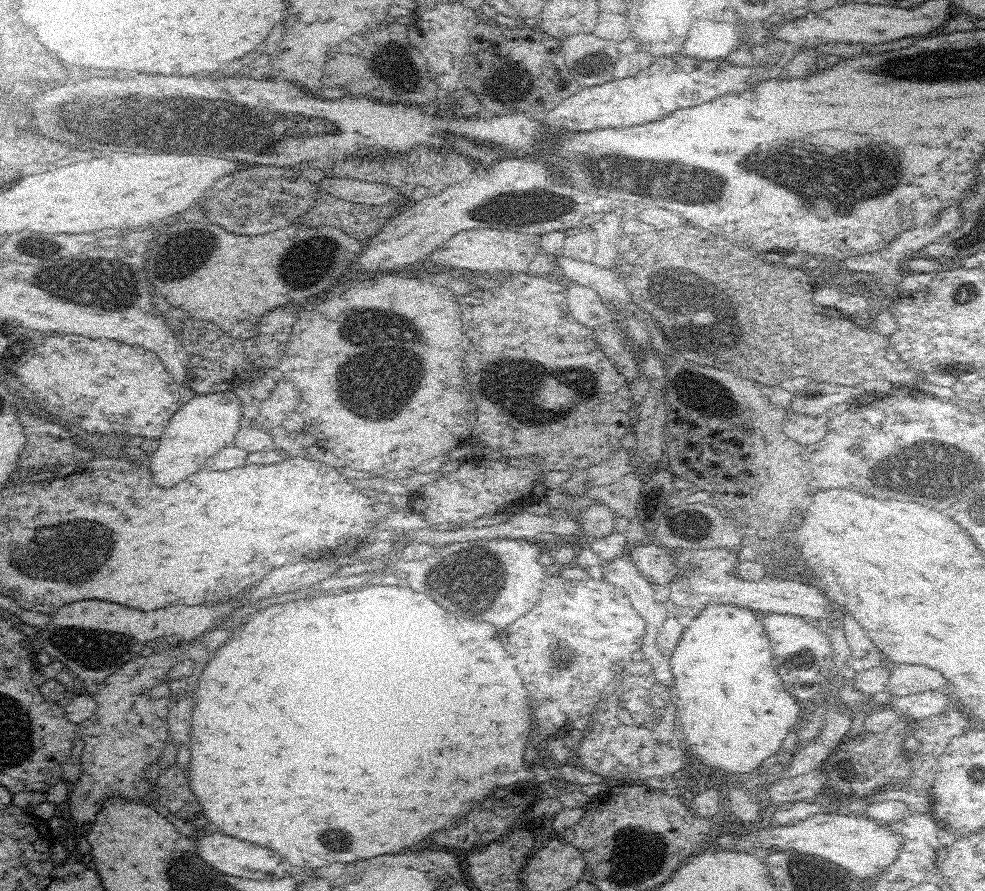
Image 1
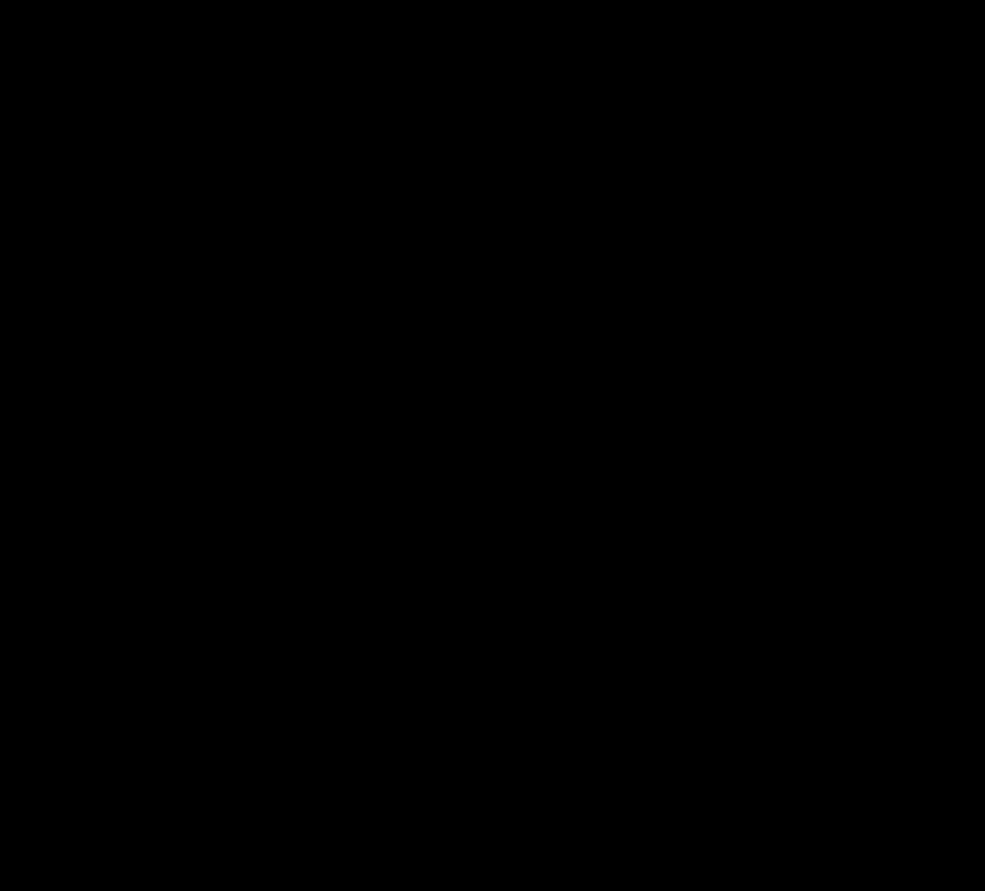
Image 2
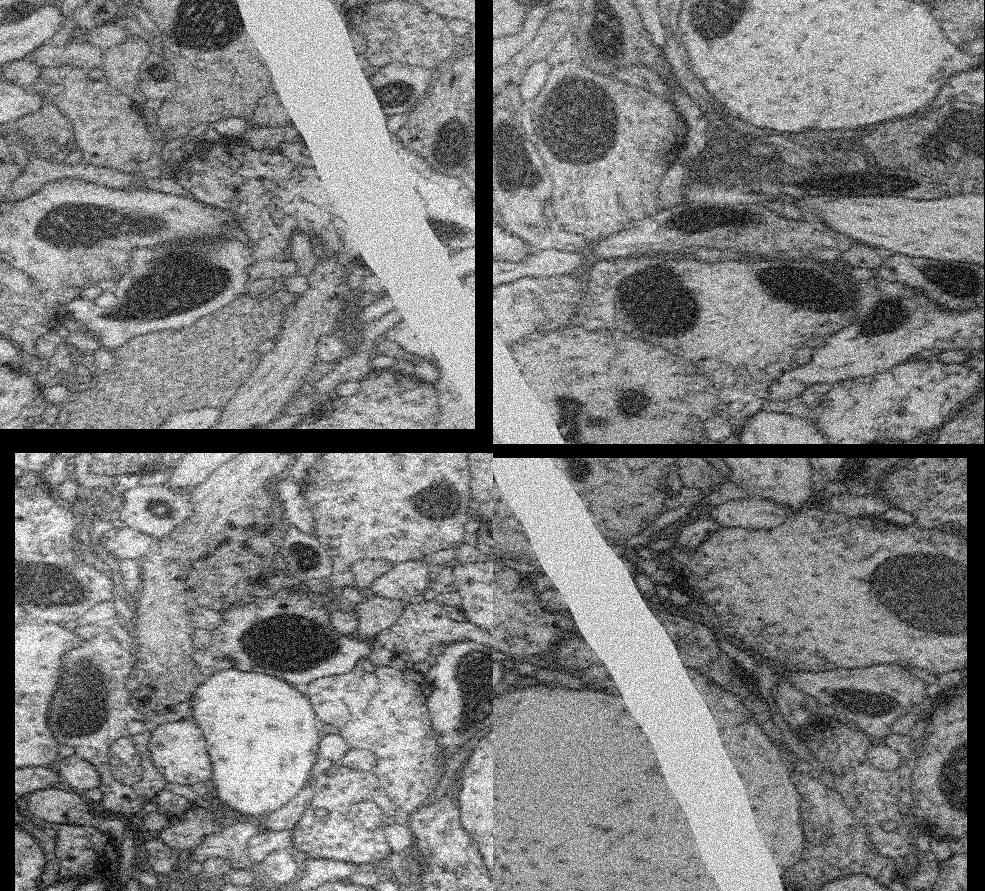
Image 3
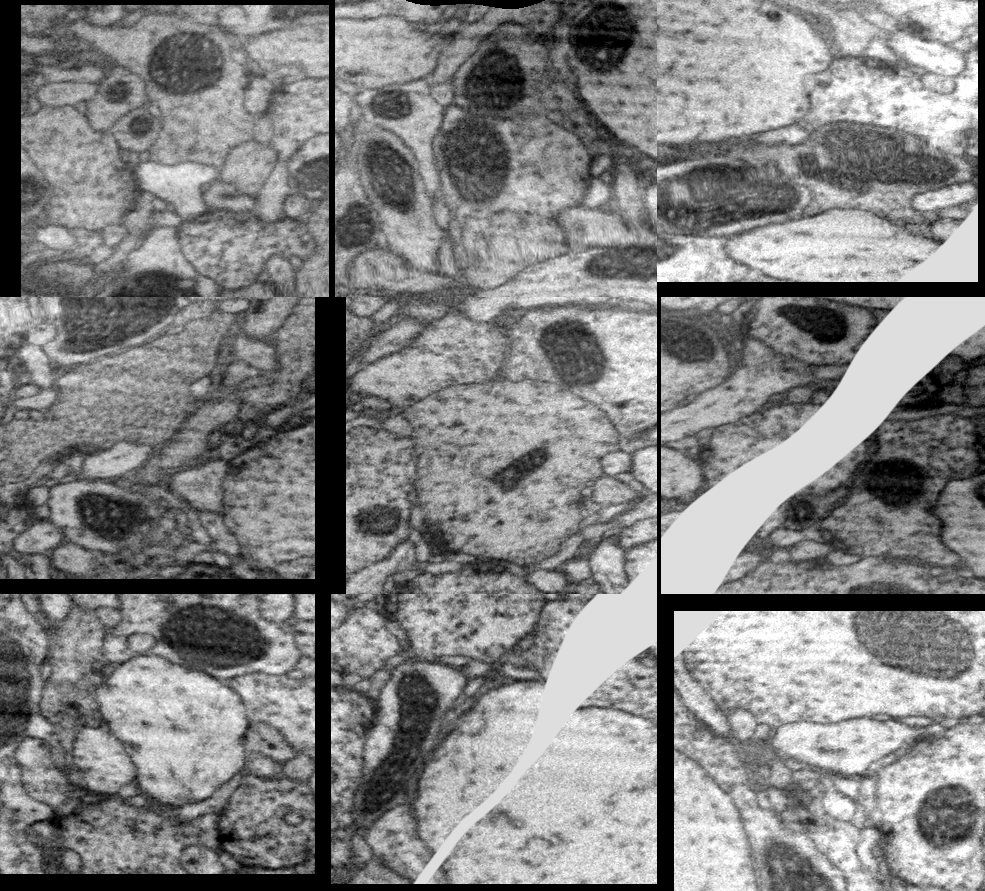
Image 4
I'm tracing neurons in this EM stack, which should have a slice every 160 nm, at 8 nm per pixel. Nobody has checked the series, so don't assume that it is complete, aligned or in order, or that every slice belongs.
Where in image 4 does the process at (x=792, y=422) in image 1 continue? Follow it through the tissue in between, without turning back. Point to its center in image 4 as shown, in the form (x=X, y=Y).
(x=44, y=536)

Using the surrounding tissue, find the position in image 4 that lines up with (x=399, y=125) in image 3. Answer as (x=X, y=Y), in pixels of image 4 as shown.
(x=316, y=202)

